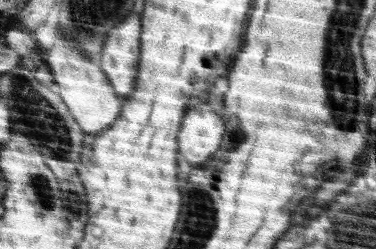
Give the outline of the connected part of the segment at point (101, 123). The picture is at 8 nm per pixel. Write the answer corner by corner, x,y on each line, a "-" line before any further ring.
62,31
58,33
56,47
50,51
50,65
54,69
58,89
70,109
76,113
78,123
82,125
84,133
101,133
102,129
112,126
116,118
121,117
123,99
114,91
114,85
110,83
109,76
102,70
96,60
86,57
82,52
82,46
72,43

